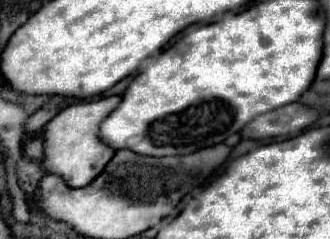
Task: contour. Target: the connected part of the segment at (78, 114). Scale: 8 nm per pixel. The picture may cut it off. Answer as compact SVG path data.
M107 96L89 102L77 102L61 110L45 126L45 170L49 174L61 174L63 178L67 178L69 186L75 188L83 188L93 182L117 152L101 140L99 126L119 106L119 102L121 96Z

